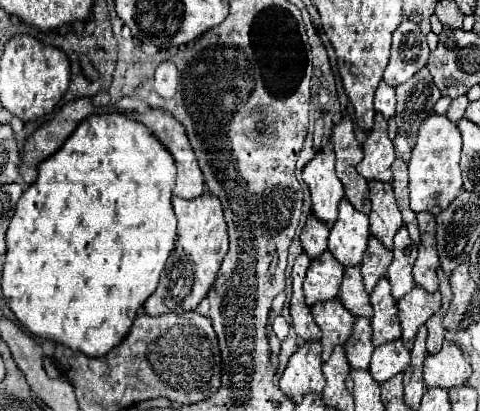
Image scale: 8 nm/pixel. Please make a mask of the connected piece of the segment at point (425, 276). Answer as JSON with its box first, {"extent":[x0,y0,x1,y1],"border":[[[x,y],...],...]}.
{"extent":[413,212,439,292],"border":[[[419,212],[419,230],[421,230],[421,242],[419,242],[419,256],[413,264],[413,278],[415,284],[425,288],[427,292],[437,292],[439,280],[435,270],[439,268],[439,256],[435,248],[435,216],[431,212]]]}

